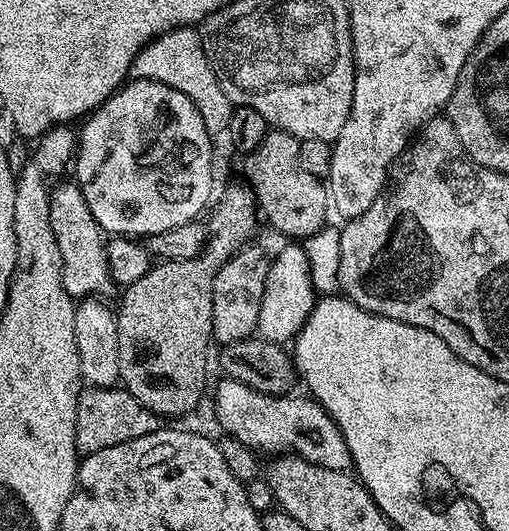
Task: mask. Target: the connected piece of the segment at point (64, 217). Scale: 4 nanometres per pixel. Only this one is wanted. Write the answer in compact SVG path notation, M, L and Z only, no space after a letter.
M76 183L55 184L50 197L50 229L58 240L62 252L62 285L73 300L89 297L108 297L114 290L112 274L108 268L108 244L105 232L100 230L98 221L88 204L89 196Z

